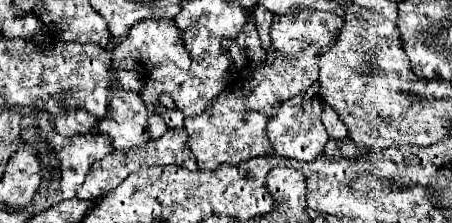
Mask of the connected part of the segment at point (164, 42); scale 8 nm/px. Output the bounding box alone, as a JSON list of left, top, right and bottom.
[112,20,190,70]

